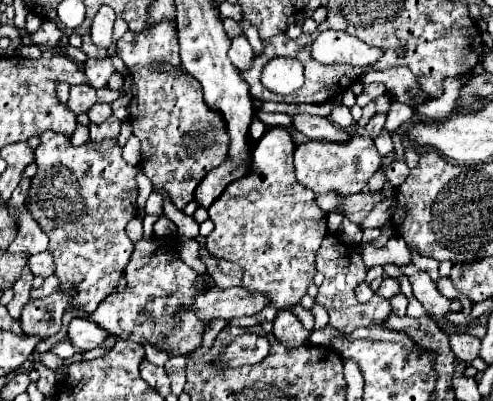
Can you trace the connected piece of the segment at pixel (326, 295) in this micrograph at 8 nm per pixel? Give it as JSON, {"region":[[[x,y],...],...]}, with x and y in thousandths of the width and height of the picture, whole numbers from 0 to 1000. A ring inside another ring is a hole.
{"region":[[[682,586],[657,591],[645,636],[641,636],[641,666],[657,686],[657,706],[645,716],[641,756],[649,756],[665,786],[669,786],[669,810],[698,825],[702,835],[714,830],[722,815],[746,815],[755,805],[781,803],[793,766],[787,748],[771,748],[759,736],[742,758],[730,758],[718,741],[718,721],[726,706],[738,701],[742,691],[742,661],[734,651],[734,616],[730,611],[702,611],[694,606]],[[763,746],[763,748],[761,748]]]}

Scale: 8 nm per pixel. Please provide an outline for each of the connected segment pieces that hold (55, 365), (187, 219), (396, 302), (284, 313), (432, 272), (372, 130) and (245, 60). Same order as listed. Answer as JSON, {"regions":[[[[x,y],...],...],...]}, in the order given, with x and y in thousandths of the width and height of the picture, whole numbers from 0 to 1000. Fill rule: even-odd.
{"regions":[[[[93,875],[93,880],[85,880],[85,885],[81,885],[81,895],[85,895],[89,915],[97,915],[97,920],[105,920],[105,925],[122,920],[122,915],[126,915],[126,905],[130,905],[130,900],[126,900],[118,885],[110,885],[105,875]]],[[[331,486],[331,531],[359,564],[361,584],[383,596],[394,596],[404,586],[404,559],[391,541],[373,536],[361,524],[341,491]]],[[[807,731],[807,736],[799,736],[795,746],[791,746],[791,756],[795,756],[795,776],[803,781],[803,786],[824,786],[824,766],[828,766],[828,746],[824,746],[824,736],[819,731]]],[[[568,771],[556,796],[556,835],[572,860],[584,870],[617,860],[617,845],[625,840],[625,825],[613,815],[609,796],[588,771]]],[[[836,631],[836,656],[840,656],[852,676],[868,681],[876,701],[888,701],[888,651],[880,651],[880,646],[872,646],[872,641],[856,641],[856,636],[848,636],[848,631]]],[[[763,282],[763,287],[746,302],[746,312],[742,312],[738,322],[746,327],[751,342],[763,342],[763,337],[771,332],[771,322],[779,317],[779,307],[783,307],[783,287],[767,287],[767,282]]],[[[495,87],[467,97],[462,142],[467,142],[467,152],[471,152],[483,172],[503,172],[503,167],[507,167],[507,152],[511,152],[515,132],[511,132],[511,117],[507,117],[507,107],[503,107],[503,97],[499,97]]]]}

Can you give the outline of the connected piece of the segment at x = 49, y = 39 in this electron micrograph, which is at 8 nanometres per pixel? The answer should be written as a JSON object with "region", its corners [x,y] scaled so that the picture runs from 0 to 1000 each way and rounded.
{"region":[[[89,52],[85,67],[73,82],[61,87],[61,97],[81,122],[110,122],[122,107],[122,97],[126,97],[126,77],[114,67],[114,57]]]}

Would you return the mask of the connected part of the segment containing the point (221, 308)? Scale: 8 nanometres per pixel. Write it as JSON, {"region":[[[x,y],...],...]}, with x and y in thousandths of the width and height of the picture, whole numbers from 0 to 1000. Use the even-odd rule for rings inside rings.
{"region":[[[430,716],[418,731],[406,731],[394,741],[394,781],[410,791],[410,800],[430,805],[438,796],[467,796],[467,791],[491,791],[491,786],[515,786],[527,771],[540,766],[540,741],[527,731],[507,736],[503,726],[487,716],[467,721],[442,721]]]}

